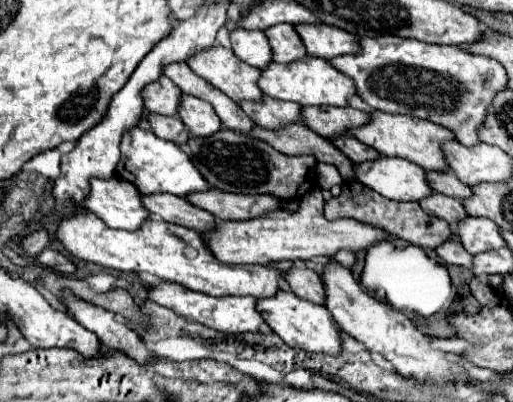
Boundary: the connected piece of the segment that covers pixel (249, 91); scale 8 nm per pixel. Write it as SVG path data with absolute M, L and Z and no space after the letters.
M221 45L195 53L187 59L187 65L233 101L255 101L263 95L257 87L261 71L243 63L233 55L231 49Z

